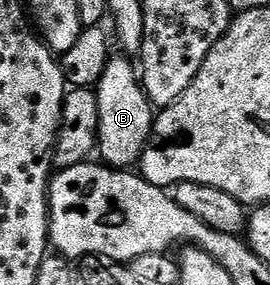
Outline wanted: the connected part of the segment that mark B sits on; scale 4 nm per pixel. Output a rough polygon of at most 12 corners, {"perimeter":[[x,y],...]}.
{"perimeter":[[110,56],[95,92],[104,164],[136,166],[155,110],[128,56]]}

